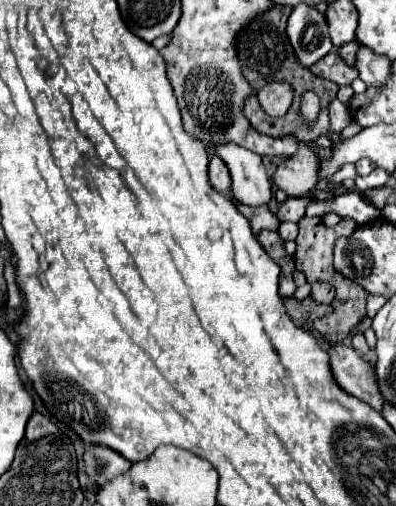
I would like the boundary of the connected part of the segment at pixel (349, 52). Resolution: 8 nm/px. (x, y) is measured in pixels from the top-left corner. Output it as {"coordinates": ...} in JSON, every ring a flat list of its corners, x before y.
{"coordinates":[[353,41,353,43,349,43,349,45,345,45,345,47,339,49,339,57,341,57,347,65,353,65,353,63,355,63,355,53,357,53,357,49,359,49,359,43]]}

